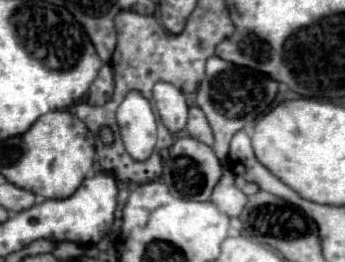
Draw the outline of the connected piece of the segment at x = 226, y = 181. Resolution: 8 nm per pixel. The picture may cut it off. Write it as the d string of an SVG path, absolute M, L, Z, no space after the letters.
M224 170L224 176L220 178L218 186L214 188L212 204L216 208L220 208L224 214L228 214L230 218L240 216L240 212L246 208L248 196L240 188L236 188L236 184L234 184L234 172Z

